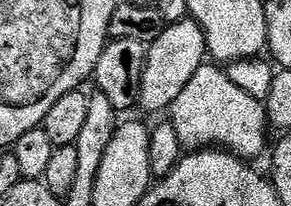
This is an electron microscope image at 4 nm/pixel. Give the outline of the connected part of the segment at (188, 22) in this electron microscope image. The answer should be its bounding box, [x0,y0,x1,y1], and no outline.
[139,17,209,112]

